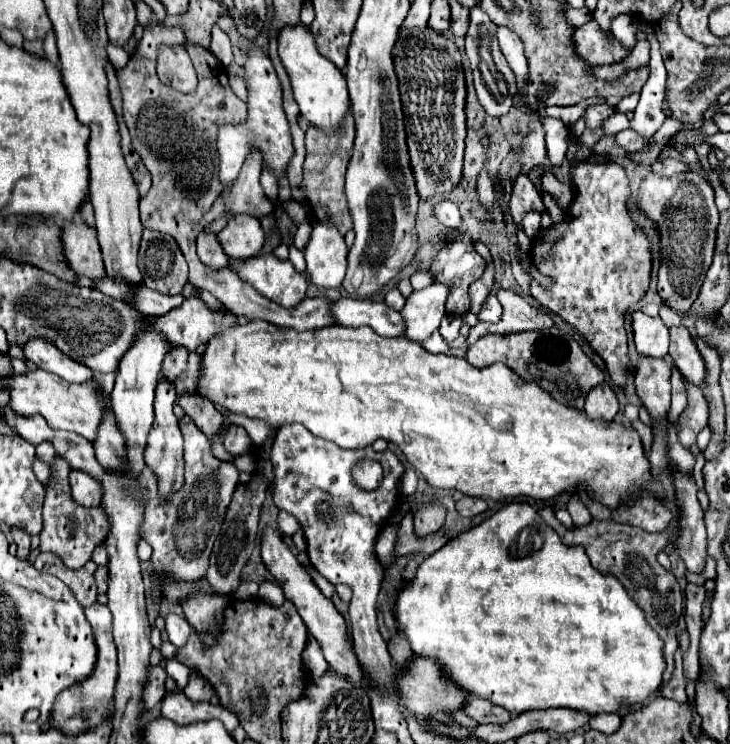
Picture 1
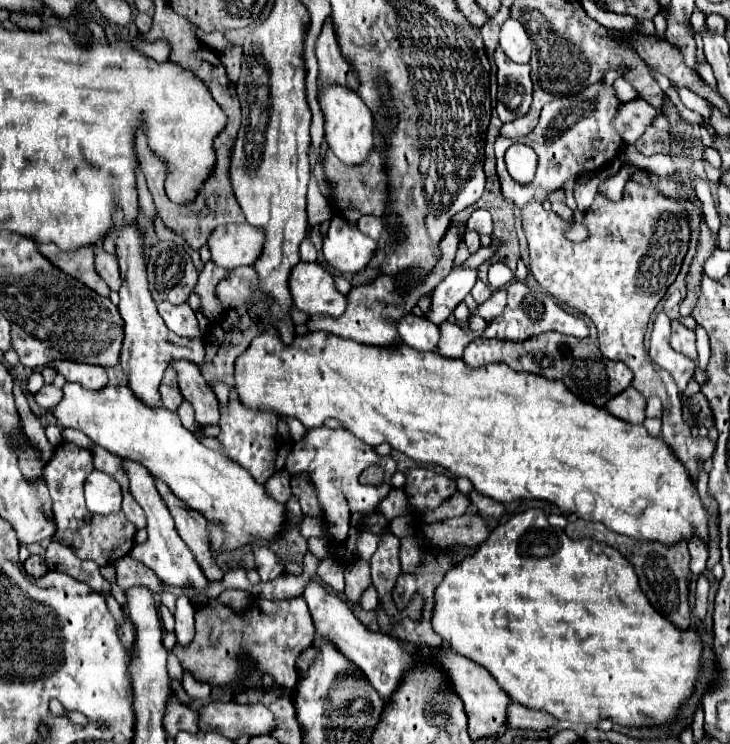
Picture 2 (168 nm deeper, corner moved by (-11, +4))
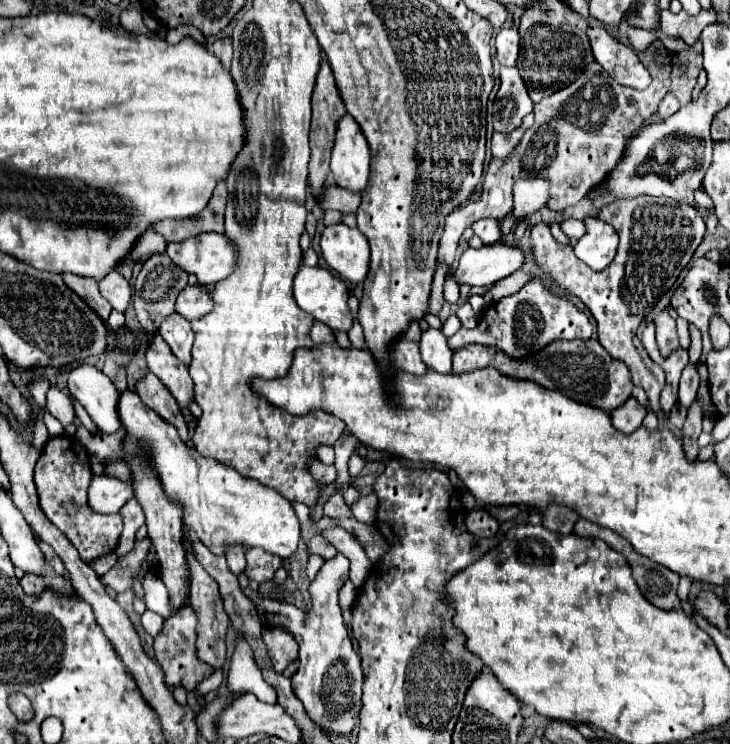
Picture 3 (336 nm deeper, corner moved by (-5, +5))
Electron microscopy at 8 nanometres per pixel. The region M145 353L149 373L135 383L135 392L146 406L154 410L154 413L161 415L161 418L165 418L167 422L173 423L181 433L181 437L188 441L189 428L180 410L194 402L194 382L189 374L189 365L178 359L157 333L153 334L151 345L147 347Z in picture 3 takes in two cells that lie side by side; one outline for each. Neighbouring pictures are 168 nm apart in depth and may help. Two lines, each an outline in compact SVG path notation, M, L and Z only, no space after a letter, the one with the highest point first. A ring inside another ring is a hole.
M157 333L153 334L145 353L149 373L160 378L182 409L190 406L194 402L194 382L189 374L189 365L178 359Z
M148 373L135 384L135 392L140 396L142 402L154 410L154 413L161 415L161 418L173 423L173 426L176 426L178 432L181 433L181 437L188 441L189 428L180 413L181 406L178 405L166 385L160 381L160 378L157 378L154 373Z

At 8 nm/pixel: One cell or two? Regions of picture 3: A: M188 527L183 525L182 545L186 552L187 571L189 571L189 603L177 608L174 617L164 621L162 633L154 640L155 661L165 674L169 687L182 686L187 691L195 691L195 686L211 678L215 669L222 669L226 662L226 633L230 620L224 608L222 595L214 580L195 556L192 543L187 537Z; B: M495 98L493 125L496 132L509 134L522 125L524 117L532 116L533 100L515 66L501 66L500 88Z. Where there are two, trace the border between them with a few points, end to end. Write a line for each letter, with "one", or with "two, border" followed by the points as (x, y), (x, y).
A: two, border (189, 603), (198, 616), (195, 627), (197, 655), (214, 669)
B: one

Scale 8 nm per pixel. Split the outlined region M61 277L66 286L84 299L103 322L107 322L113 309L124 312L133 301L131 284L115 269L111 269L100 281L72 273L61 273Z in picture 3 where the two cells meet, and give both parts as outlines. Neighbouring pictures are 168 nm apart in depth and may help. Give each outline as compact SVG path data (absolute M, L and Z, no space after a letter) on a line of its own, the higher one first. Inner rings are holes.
M111 269L105 277L98 281L99 290L106 301L110 302L112 309L124 312L133 301L133 289L128 280L119 274L117 270Z
M61 273L61 277L70 290L74 290L79 298L84 299L84 302L97 312L103 322L107 322L113 310L112 305L100 293L96 279L72 273Z

